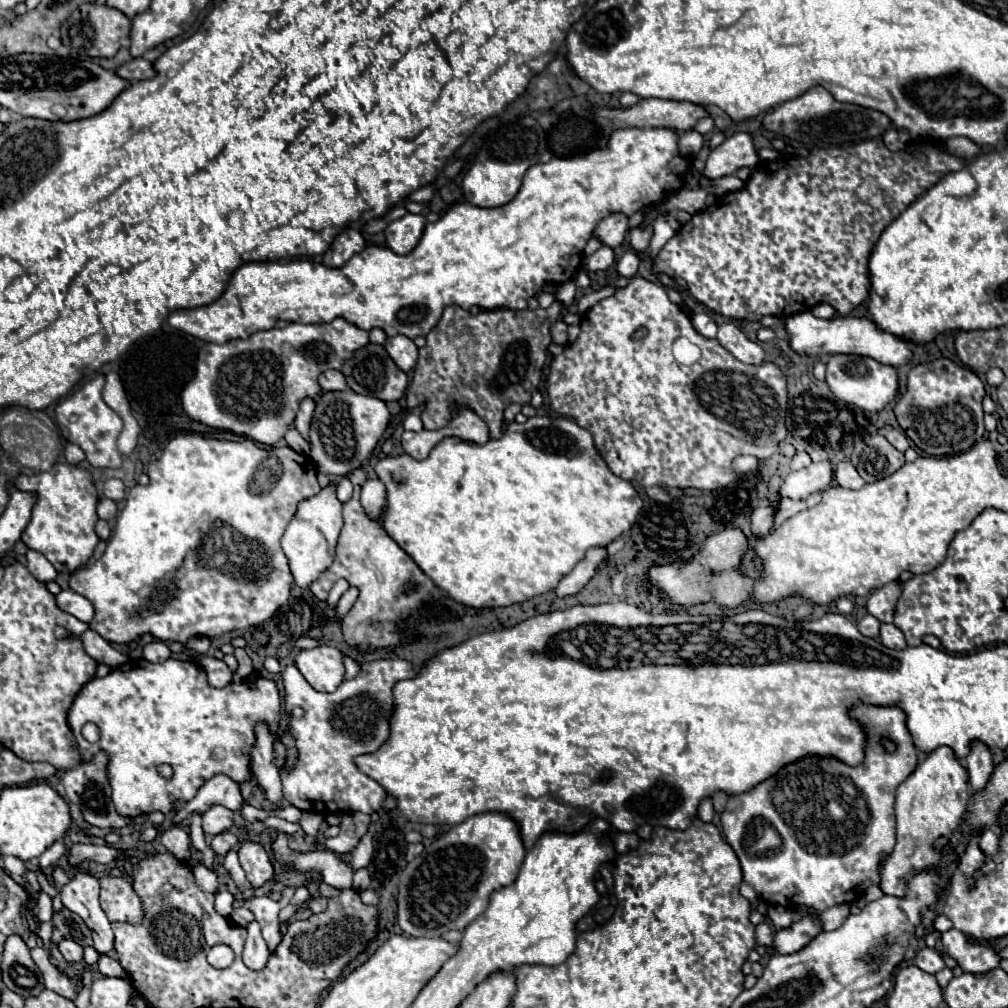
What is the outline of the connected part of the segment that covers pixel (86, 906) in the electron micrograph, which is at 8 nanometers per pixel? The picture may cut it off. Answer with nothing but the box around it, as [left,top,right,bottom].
[59,870,113,954]

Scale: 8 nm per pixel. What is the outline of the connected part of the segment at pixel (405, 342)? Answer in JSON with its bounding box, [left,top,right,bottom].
[385,334,417,372]

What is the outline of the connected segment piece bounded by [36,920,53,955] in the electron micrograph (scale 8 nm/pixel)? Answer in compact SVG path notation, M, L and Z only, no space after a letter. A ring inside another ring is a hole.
M49 920L48 922L39 924L38 932L36 933L43 941L43 947L50 955L51 947L51 934L53 930L53 922Z

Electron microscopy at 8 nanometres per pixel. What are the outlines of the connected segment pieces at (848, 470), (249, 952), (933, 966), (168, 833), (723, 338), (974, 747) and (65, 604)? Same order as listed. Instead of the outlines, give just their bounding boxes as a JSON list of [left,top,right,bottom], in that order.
[[835,460,865,490],[243,920,269,970],[915,948,945,974],[161,826,191,862],[717,322,765,364],[965,742,993,790],[55,590,93,624]]

